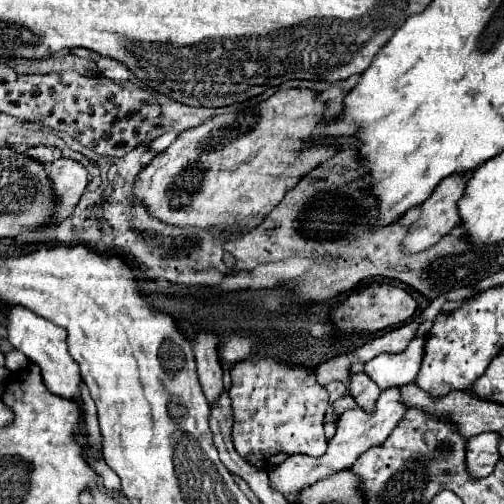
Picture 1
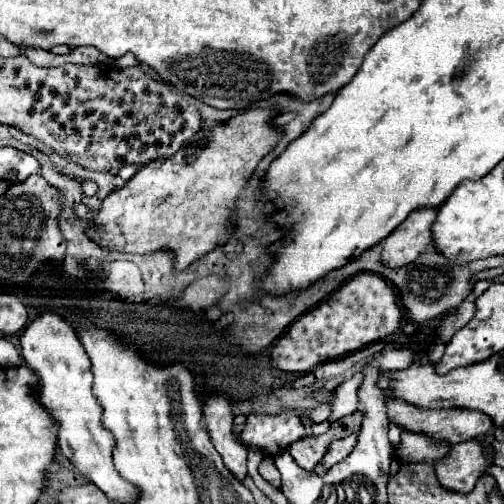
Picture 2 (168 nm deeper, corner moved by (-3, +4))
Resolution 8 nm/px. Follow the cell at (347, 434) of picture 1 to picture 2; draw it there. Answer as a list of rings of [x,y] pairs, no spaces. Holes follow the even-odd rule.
[[[352,434],[352,436],[348,436],[348,438],[342,438],[342,440],[332,442],[332,448],[328,448],[326,456],[322,458],[324,466],[326,466],[326,468],[332,468],[336,462],[344,460],[344,458],[354,450],[354,446],[356,446],[356,436],[358,436],[358,434]]]

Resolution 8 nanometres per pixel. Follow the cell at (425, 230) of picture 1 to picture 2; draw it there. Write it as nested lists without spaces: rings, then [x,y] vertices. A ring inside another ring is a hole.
[[[422,208],[412,212],[388,238],[380,242],[382,246],[380,262],[388,268],[412,264],[432,240],[430,226],[434,218],[436,218],[434,208]]]

